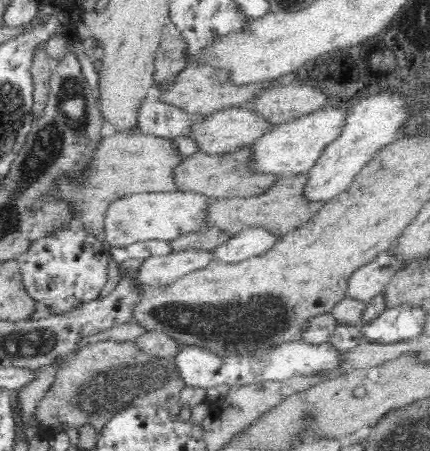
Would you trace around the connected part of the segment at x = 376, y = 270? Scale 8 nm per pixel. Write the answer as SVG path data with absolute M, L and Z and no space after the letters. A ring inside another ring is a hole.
M389 252L378 255L374 261L352 274L347 298L366 303L373 301L390 284L396 270L401 268L402 265L389 257Z

